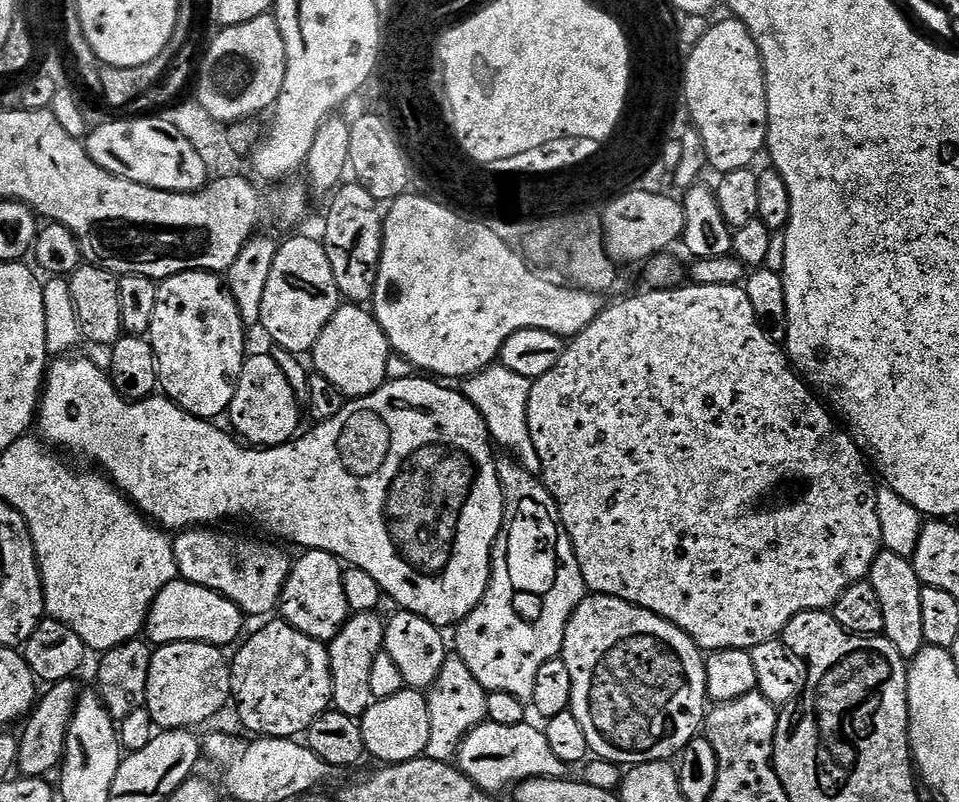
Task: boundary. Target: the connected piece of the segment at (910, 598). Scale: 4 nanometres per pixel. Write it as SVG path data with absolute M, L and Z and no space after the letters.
M882 550L874 558L866 579L874 586L878 599L882 601L882 622L884 623L882 635L892 643L894 650L898 650L898 654L904 656L905 661L910 662L926 647L922 634L922 585L911 559Z

